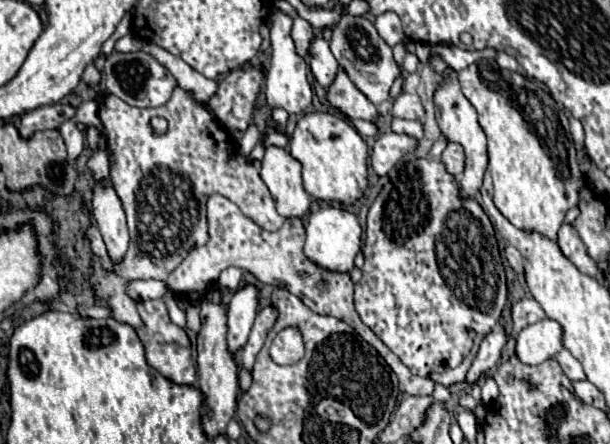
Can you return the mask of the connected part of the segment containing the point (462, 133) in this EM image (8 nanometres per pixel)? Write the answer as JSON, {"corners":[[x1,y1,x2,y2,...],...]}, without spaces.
{"corners":[[451,69,445,75,445,83,437,89,435,111,437,111,437,123,443,131,443,135,453,143,461,143,461,147,465,151,465,171,459,179,459,197,475,199,479,195,479,189,483,183,483,173,487,169,487,141,485,141,485,133,481,131,481,127,477,123,477,113,473,111,473,107,465,99,465,95,461,95,457,73]]}

